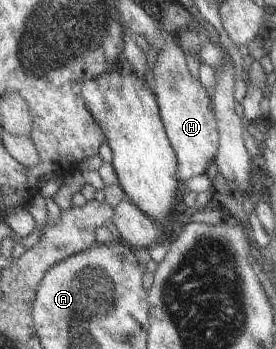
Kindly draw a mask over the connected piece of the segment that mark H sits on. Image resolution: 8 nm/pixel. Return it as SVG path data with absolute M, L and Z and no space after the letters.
M170 34L154 61L154 93L166 135L176 155L176 177L181 182L206 171L218 149L218 130L212 100L206 87L187 70L186 54Z

